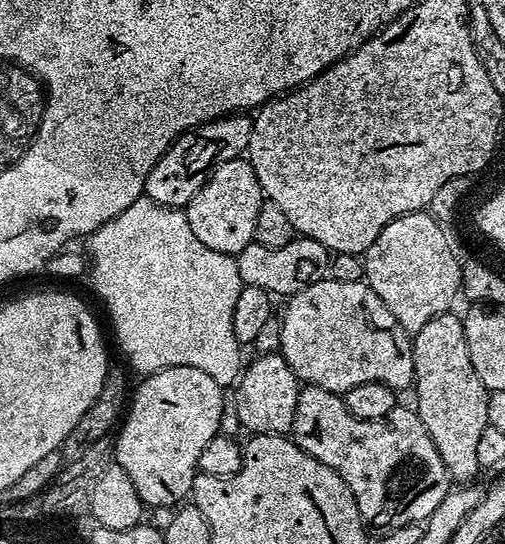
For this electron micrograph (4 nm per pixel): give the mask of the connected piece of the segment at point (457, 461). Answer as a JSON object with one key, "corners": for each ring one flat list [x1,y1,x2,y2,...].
{"corners":[[446,313,431,317,413,341,413,387,417,391,415,410,423,421,435,449,449,470,450,480,465,485,482,470,478,460,478,442,487,421,489,392,471,365,471,353,467,353,465,324,460,314]]}

